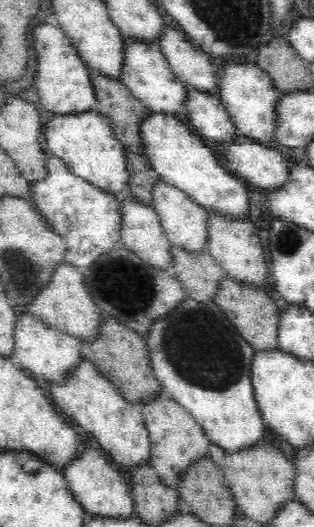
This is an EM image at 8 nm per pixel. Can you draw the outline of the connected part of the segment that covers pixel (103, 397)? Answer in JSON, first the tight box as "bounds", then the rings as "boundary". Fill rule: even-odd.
{"bounds":[46,359,150,469],"boundary":[[[81,359],[60,382],[47,380],[46,391],[67,417],[95,437],[110,461],[129,469],[149,462],[150,441],[140,404],[126,400],[92,362]]]}

